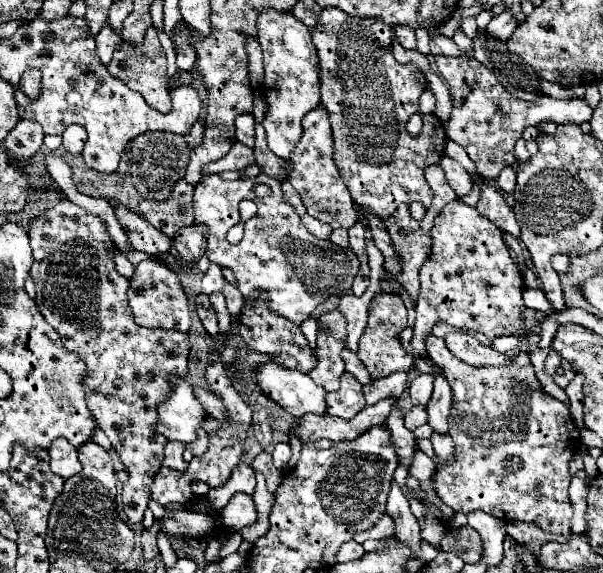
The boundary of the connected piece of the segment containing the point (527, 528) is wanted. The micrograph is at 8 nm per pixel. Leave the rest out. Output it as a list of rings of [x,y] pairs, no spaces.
[[[515,521],[506,525],[506,532],[516,542],[525,542],[527,546],[531,546],[535,550],[535,554],[539,554],[539,548],[549,542],[549,540],[557,540],[557,542],[565,542],[565,538],[555,536],[555,534],[545,534],[539,526],[522,521]]]

